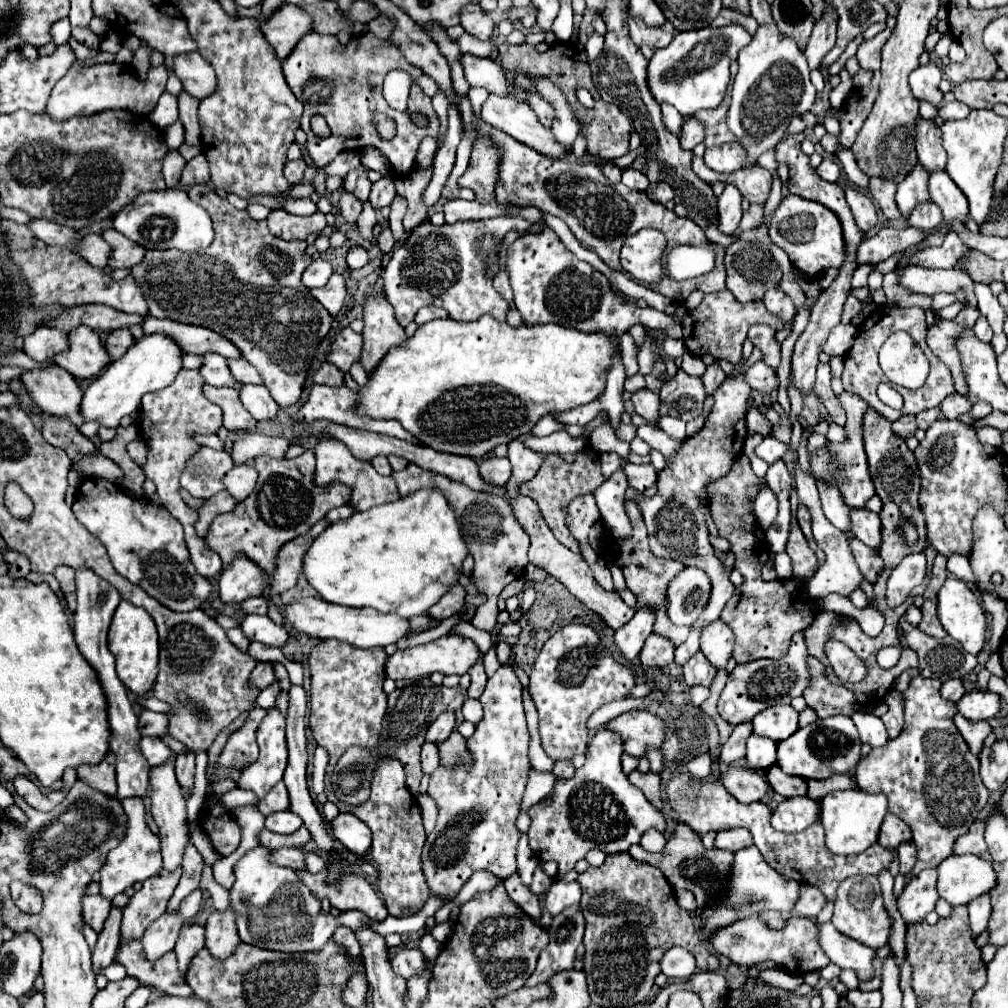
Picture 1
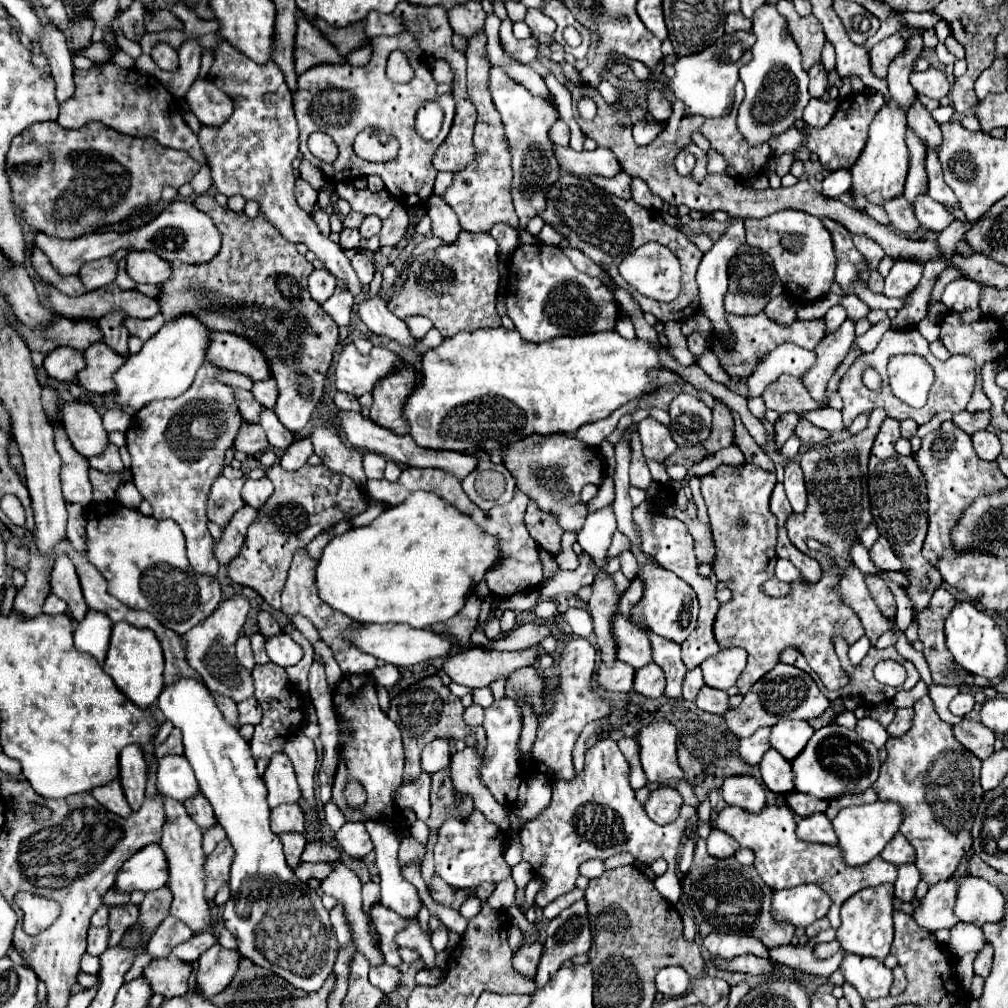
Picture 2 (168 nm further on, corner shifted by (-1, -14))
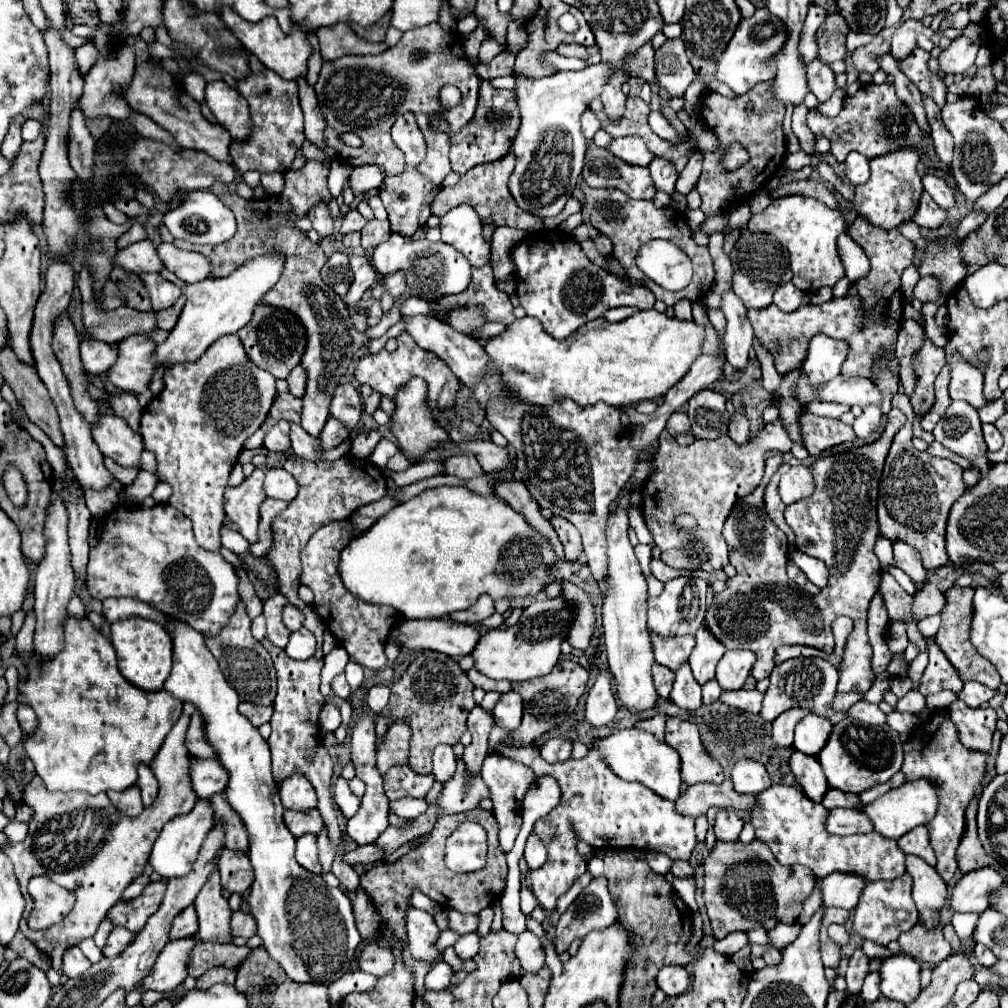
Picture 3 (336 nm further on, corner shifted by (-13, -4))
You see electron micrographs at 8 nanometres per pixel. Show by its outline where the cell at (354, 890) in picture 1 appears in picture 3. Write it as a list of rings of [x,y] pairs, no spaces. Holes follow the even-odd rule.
[[[410,908],[406,916],[406,928],[408,928],[408,948],[416,960],[428,960],[436,962],[440,958],[440,952],[436,950],[438,940],[438,926],[434,918],[418,908]]]

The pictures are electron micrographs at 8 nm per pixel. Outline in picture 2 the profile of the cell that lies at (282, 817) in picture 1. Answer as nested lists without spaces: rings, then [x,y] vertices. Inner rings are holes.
[[[282,832],[282,836],[278,836],[278,838],[284,844],[284,854],[286,854],[288,866],[296,868],[300,864],[300,854],[306,846],[306,838],[300,832]]]

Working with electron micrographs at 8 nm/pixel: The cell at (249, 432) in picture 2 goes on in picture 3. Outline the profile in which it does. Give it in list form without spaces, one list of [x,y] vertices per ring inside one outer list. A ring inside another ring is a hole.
[[[278,422],[264,438],[264,448],[270,452],[286,452],[290,450],[290,422]]]

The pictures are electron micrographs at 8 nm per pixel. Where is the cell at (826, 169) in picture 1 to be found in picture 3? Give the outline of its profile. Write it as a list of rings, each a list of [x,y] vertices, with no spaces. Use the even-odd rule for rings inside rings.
[[[852,152],[852,154],[846,158],[846,162],[844,162],[844,166],[846,166],[846,178],[848,178],[854,186],[858,186],[858,184],[862,184],[862,182],[866,182],[866,180],[870,178],[868,162],[870,162],[870,160],[868,160],[864,154],[858,154],[858,152]]]

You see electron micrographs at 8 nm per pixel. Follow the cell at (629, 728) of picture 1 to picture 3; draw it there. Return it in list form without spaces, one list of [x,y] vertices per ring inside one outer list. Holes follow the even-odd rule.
[[[670,716],[666,722],[666,742],[680,754],[682,780],[686,786],[700,782],[724,782],[724,770],[702,746],[698,726],[694,722]]]

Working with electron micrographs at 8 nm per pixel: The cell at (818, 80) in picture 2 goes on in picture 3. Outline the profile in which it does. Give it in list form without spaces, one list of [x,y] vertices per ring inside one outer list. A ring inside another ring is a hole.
[[[814,60],[808,66],[808,82],[810,82],[810,92],[820,102],[826,102],[832,96],[834,88],[836,88],[836,84],[834,84],[834,72],[826,64],[822,64],[818,60]]]

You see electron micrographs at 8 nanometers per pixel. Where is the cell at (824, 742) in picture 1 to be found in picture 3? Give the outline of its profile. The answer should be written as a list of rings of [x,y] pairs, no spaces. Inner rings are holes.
[[[844,718],[842,722],[834,724],[828,744],[818,754],[818,760],[824,768],[830,788],[860,794],[862,790],[888,782],[900,770],[904,752],[902,752],[900,734],[896,730],[892,730],[890,726],[886,726],[886,724],[884,726],[866,726],[858,720]]]

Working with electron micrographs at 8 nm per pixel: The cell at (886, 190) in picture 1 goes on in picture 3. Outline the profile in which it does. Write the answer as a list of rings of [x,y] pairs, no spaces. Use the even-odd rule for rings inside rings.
[[[922,194],[916,216],[914,216],[914,224],[916,226],[924,226],[924,228],[938,228],[942,226],[942,222],[946,220],[946,210],[942,210],[932,198],[930,194]]]

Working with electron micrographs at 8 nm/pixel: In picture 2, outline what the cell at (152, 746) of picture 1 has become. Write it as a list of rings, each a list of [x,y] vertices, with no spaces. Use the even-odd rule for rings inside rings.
[[[162,756],[156,770],[156,788],[162,796],[186,800],[200,792],[194,772],[184,756]]]

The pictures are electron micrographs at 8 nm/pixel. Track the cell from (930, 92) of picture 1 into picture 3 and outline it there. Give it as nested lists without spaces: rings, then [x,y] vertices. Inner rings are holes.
[[[960,36],[952,40],[952,44],[942,50],[940,54],[940,70],[944,74],[964,74],[974,66],[976,54],[980,50],[980,44],[976,44],[968,36]]]

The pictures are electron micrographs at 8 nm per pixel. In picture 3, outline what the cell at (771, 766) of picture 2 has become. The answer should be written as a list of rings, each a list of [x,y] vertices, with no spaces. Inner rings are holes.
[[[794,752],[790,758],[790,768],[806,796],[812,798],[814,802],[822,802],[822,794],[826,794],[830,786],[826,786],[826,776],[820,762],[814,756]]]

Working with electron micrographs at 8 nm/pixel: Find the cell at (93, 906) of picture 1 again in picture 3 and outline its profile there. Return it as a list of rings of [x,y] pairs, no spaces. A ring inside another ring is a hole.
[[[114,928],[108,936],[108,942],[106,942],[106,948],[102,950],[104,956],[112,958],[114,954],[120,954],[122,950],[126,950],[126,946],[134,940],[134,934],[126,928]]]

